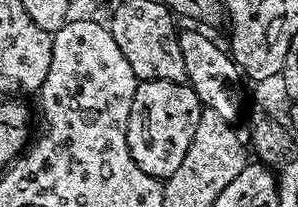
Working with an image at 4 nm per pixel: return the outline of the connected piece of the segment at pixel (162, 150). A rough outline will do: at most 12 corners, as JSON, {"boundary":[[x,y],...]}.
{"boundary":[[142,81],[130,155],[151,177],[178,171],[202,106],[192,86]]}

